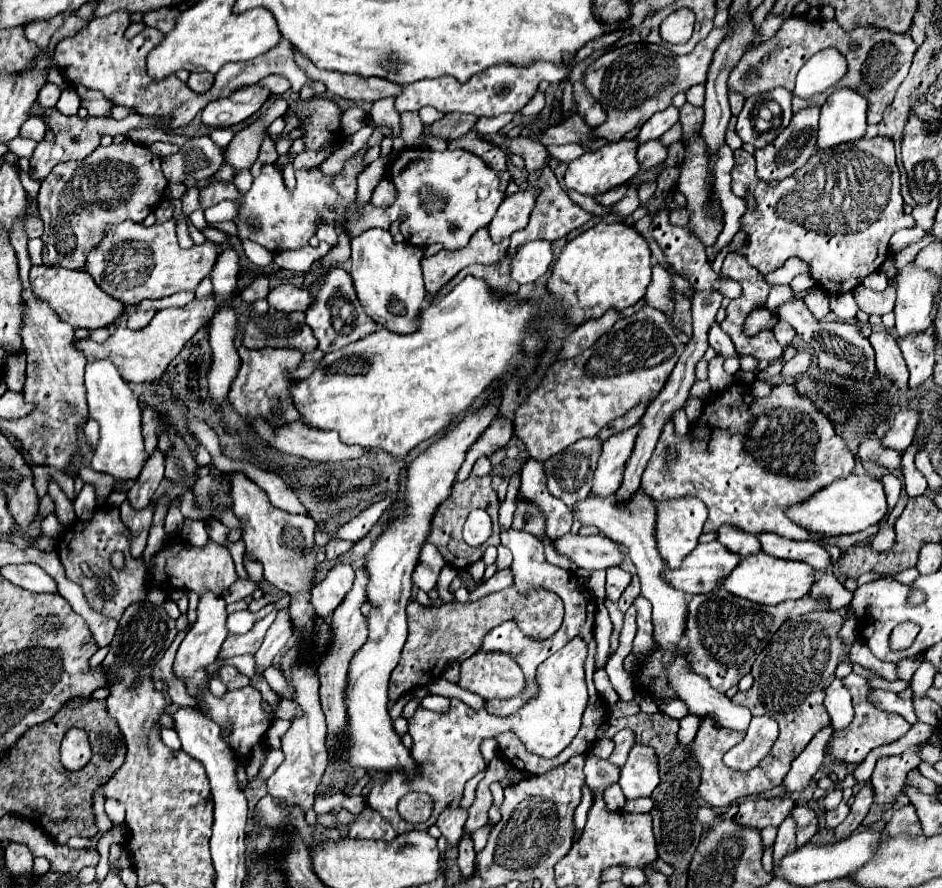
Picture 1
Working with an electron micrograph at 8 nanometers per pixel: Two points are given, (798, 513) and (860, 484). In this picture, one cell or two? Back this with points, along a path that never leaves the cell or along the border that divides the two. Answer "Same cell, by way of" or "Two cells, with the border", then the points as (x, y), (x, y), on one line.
Same cell, by way of (830, 505)

